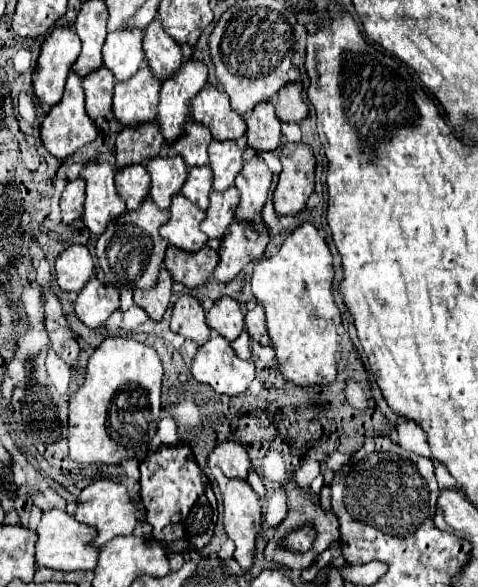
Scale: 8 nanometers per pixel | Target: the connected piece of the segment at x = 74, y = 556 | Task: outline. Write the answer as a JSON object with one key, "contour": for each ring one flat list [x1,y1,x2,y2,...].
{"contour":[[51,509,43,513,43,519,37,527,37,543,35,543,35,559,39,565,57,569,57,571,77,571,77,569,93,569,97,565,97,551,91,547,95,537,95,529,89,525,81,525,69,513,61,509]]}

